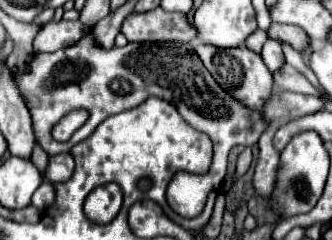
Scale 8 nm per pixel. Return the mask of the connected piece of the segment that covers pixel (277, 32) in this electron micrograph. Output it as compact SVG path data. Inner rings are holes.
M272 24L268 36L288 42L288 44L290 44L294 50L298 50L298 52L302 52L302 50L308 46L308 36L306 36L306 32L304 32L302 28L298 28L298 26Z

